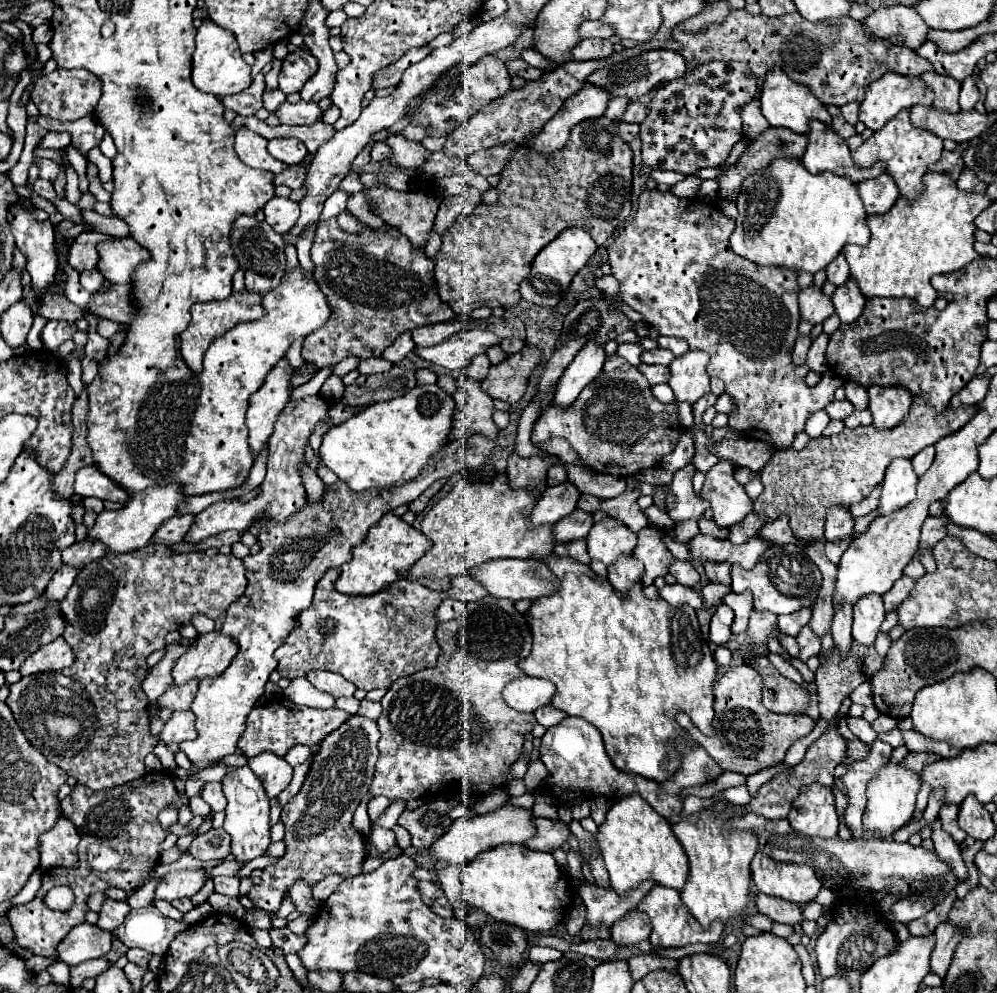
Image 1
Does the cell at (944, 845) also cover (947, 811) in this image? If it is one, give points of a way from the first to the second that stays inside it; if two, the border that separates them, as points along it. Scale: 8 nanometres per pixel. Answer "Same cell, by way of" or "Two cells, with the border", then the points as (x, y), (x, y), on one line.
Two cells, with the border (937, 821), (937, 823), (941, 825), (942, 830), (945, 830), (960, 845)

